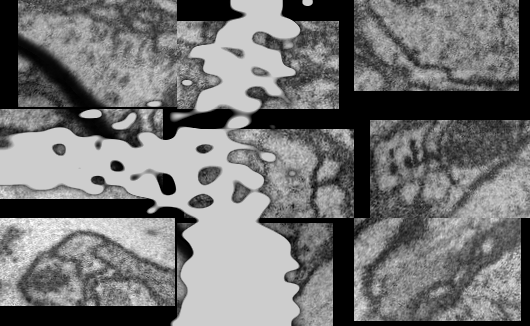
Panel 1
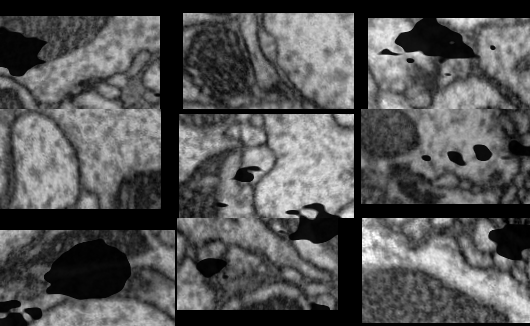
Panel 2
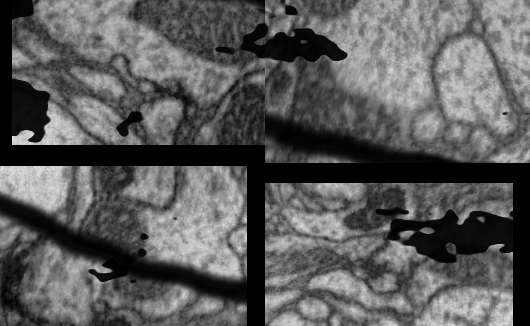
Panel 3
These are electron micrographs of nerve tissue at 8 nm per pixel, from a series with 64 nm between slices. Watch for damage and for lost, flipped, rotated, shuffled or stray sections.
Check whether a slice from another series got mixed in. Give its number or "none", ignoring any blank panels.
1

